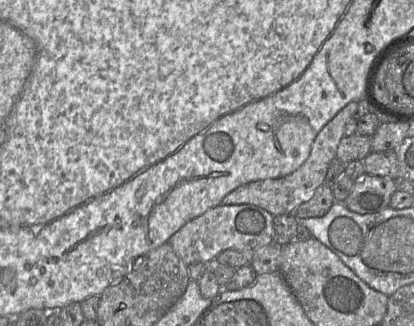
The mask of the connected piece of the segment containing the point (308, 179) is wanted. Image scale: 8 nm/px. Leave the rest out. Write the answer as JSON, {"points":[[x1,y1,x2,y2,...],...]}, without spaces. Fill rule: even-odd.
{"points":[[348,103,320,130,313,141,308,158,298,169,280,178,263,179,243,184,229,192,221,204,253,204,267,210,273,216,294,215,295,209,308,201,317,188,324,184,328,167,331,161,336,158,339,142,345,136,345,125,356,111,357,103]]}

